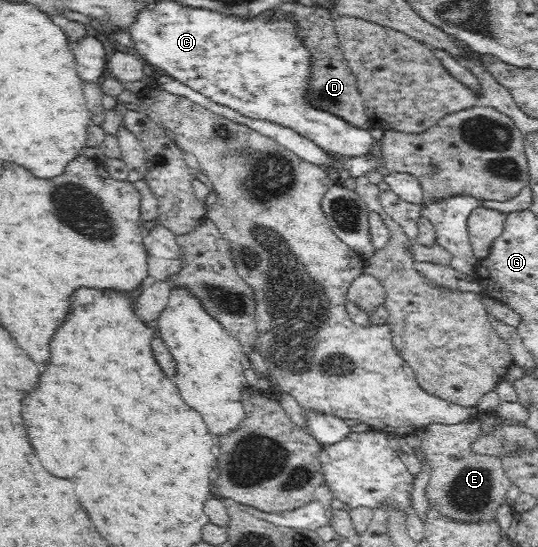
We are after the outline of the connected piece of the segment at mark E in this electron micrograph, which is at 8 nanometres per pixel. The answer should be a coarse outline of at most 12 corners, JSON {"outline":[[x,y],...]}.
{"outline":[[482,422],[433,423],[422,440],[429,508],[461,523],[497,516],[502,460],[471,451]]}

